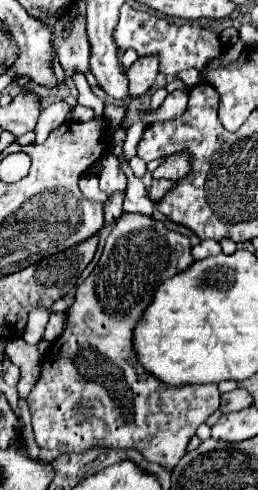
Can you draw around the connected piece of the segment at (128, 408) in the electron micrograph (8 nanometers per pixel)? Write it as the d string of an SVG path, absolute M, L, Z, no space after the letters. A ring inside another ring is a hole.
M120 216L106 240L96 270L76 292L76 302L68 310L62 336L46 350L48 354L42 358L44 370L26 400L32 412L34 438L40 448L56 450L60 454L86 452L90 448L136 448L148 462L156 462L168 470L172 470L186 454L186 446L196 428L220 406L218 386L206 384L168 388L166 384L160 384L138 364L132 352L132 330L150 304L158 284L186 270L194 262L190 250L190 240L186 236L168 230L162 222L156 222L150 216Z

